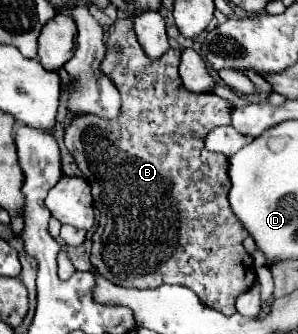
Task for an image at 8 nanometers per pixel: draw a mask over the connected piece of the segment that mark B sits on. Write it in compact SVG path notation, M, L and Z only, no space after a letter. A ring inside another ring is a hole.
M116 19L108 29L106 55L100 69L112 81L118 81L122 113L116 119L68 113L64 143L76 159L78 169L88 179L96 207L102 219L106 219L102 251L98 251L98 243L92 245L90 263L94 269L110 283L128 289L156 289L164 283L184 285L192 289L206 307L230 316L236 313L234 303L238 295L248 291L256 281L256 273L252 257L242 247L246 231L228 203L228 159L206 151L204 137L212 127L230 125L234 105L212 93L188 91L178 75L178 65L178 49L170 49L160 61L150 61L134 35L132 19ZM114 45L122 47L122 55L116 53Z

